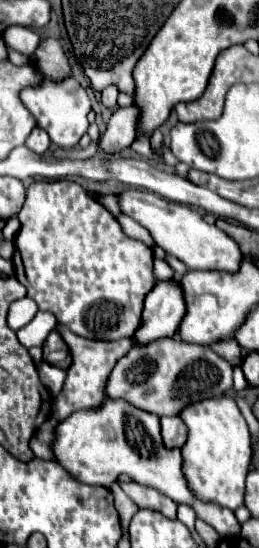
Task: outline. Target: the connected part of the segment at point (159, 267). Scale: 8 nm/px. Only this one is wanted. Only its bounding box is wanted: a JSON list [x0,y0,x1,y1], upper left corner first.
[154,259,174,281]

